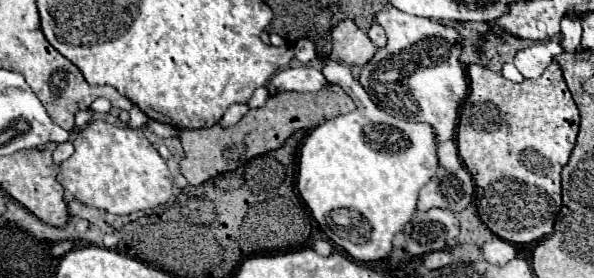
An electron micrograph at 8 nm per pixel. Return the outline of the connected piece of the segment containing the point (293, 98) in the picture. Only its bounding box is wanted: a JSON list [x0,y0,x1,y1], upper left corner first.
[178,84,354,186]

